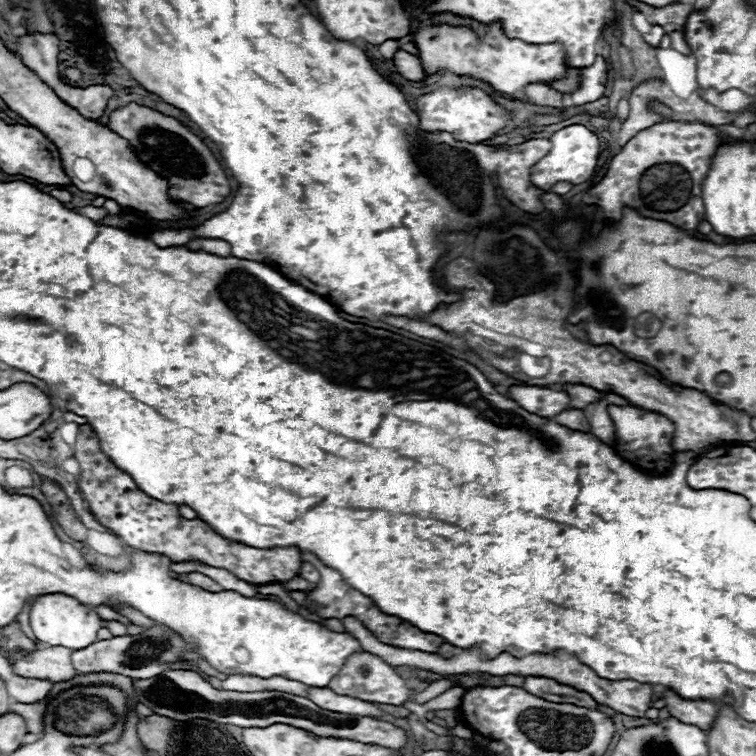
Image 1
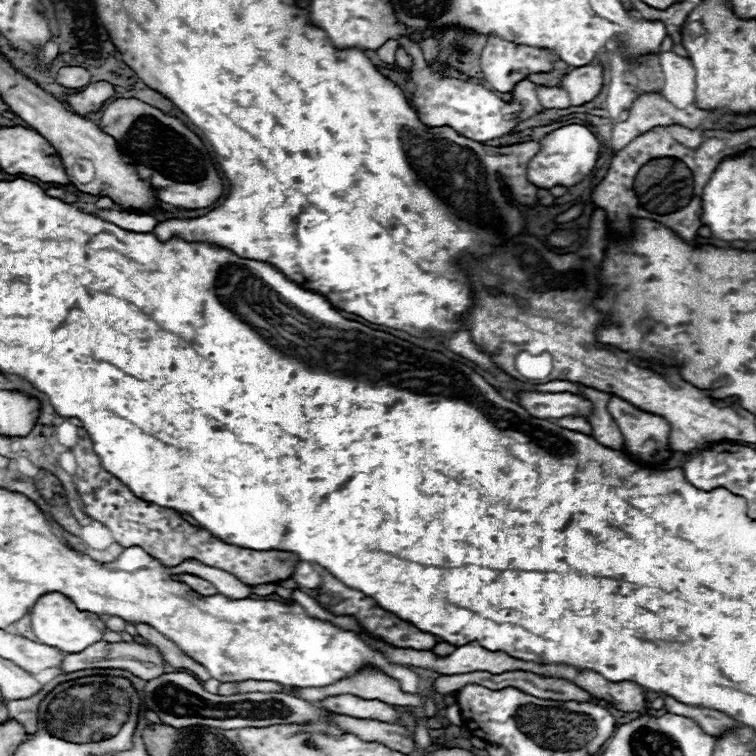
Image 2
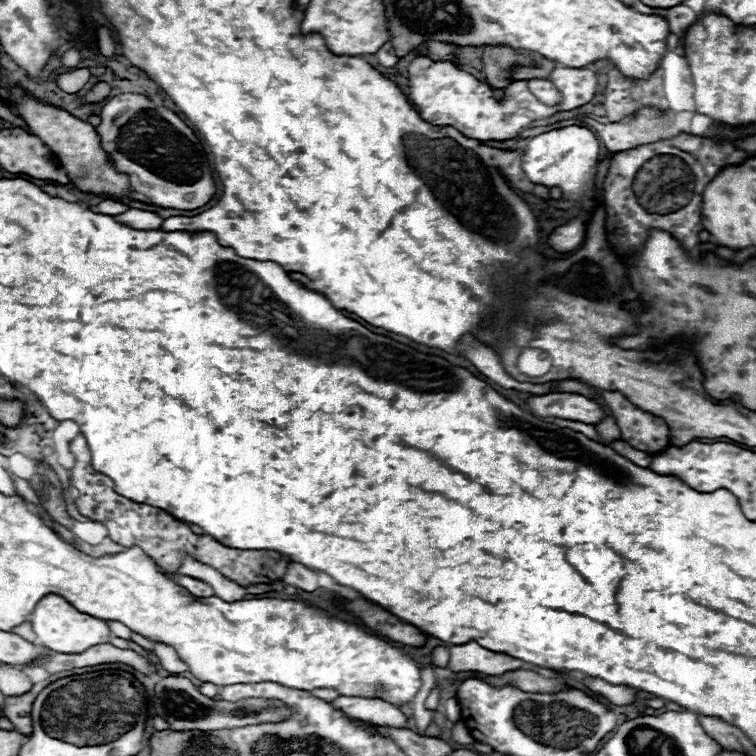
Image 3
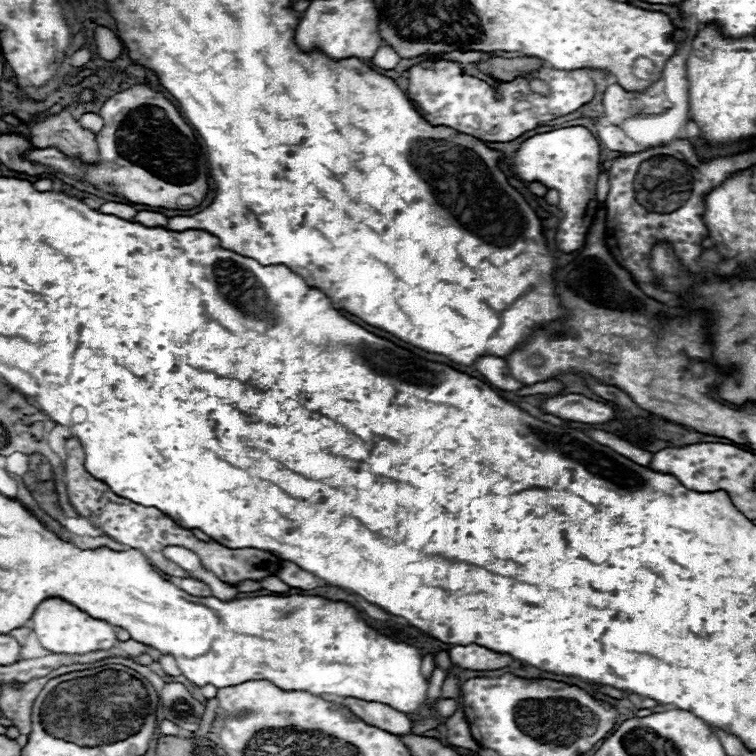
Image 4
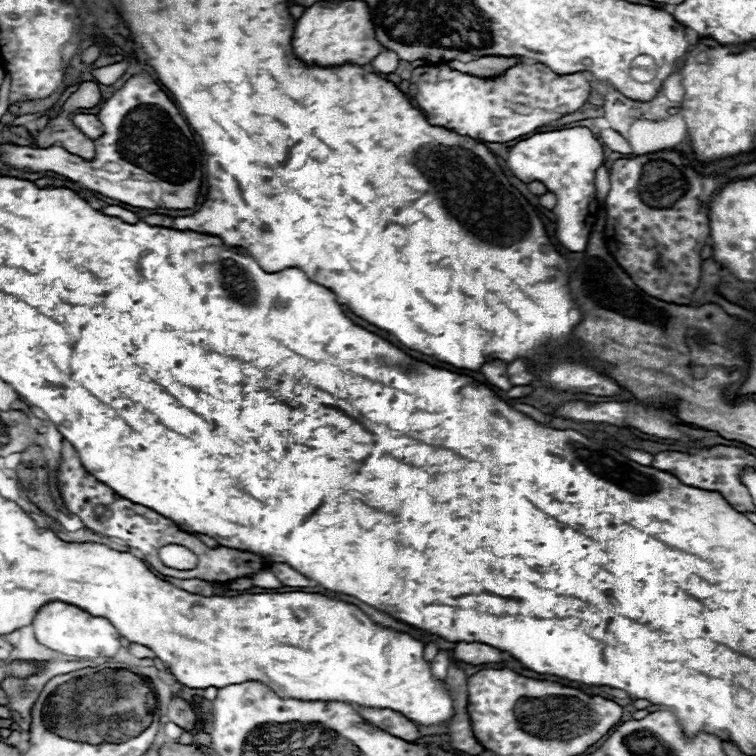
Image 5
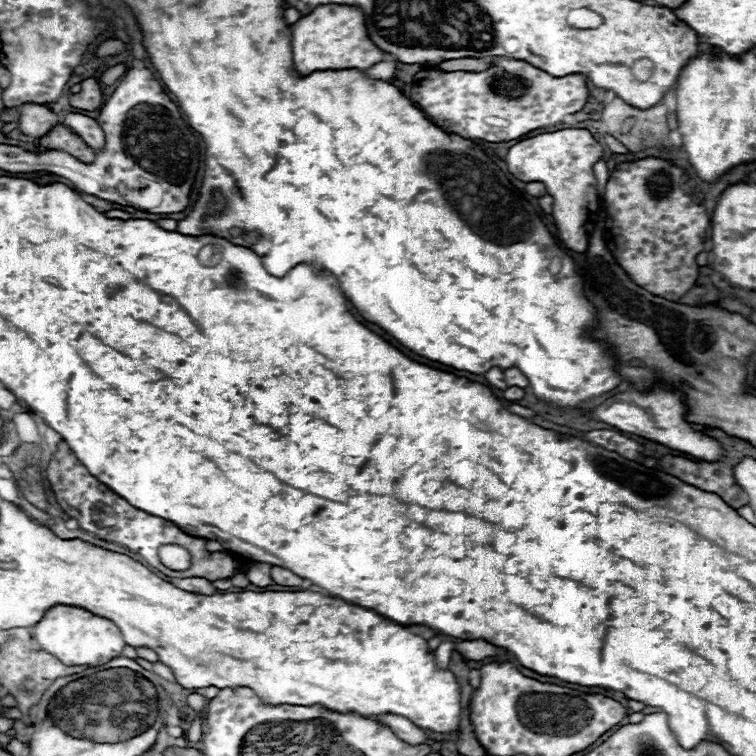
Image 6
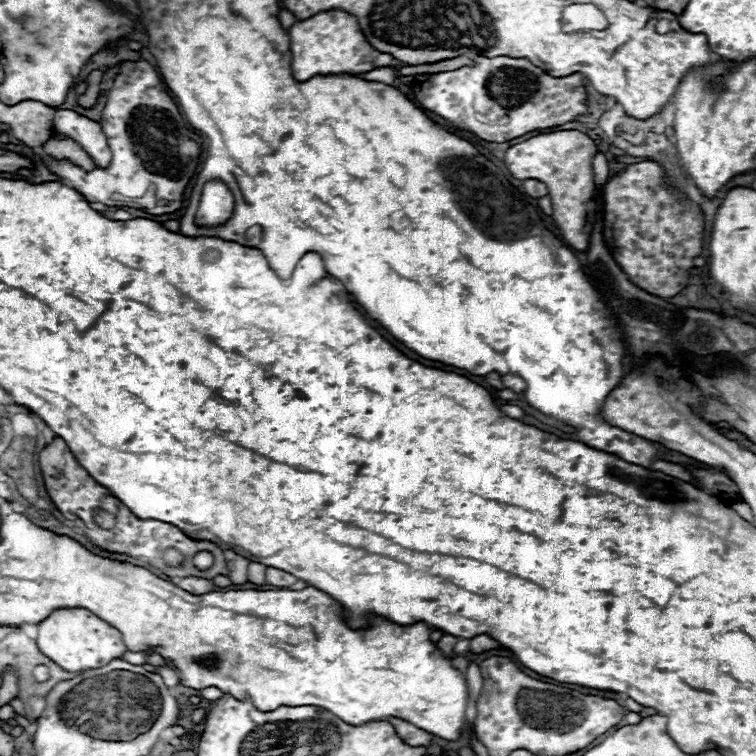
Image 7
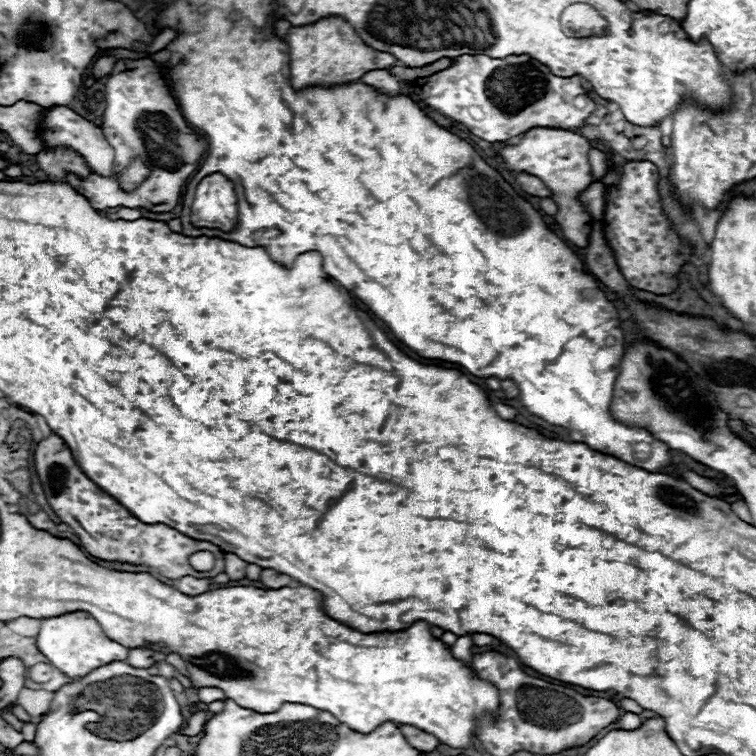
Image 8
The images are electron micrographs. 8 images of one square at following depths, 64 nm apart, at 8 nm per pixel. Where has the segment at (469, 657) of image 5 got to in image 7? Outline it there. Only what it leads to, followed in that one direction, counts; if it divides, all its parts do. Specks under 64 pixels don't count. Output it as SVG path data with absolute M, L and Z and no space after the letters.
M474 636L470 640L470 652L472 654L482 654L482 652L488 652L494 648L500 648L500 644L496 640L492 640L490 636Z

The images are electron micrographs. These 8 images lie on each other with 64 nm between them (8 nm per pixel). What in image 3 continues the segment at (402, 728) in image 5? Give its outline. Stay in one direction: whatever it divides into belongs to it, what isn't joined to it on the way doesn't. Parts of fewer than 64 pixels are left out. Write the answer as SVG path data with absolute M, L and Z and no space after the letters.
M338 696L330 702L336 710L344 712L350 718L378 724L378 726L392 726L392 728L406 728L406 716L390 702L378 698L360 698L360 696Z

